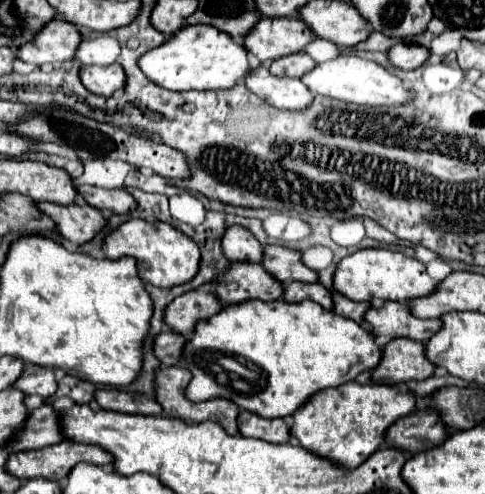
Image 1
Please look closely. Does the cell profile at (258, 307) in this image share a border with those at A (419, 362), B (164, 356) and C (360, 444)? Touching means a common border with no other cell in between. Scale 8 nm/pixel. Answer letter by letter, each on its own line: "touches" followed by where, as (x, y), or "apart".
A: touches (378, 361)
B: touches (181, 351)
C: touches (320, 390)

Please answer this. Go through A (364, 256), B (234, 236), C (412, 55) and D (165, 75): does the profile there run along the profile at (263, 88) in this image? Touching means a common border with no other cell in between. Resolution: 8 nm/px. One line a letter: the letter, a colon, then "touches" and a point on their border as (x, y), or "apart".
A: apart
B: apart
C: apart
D: touches (249, 74)

